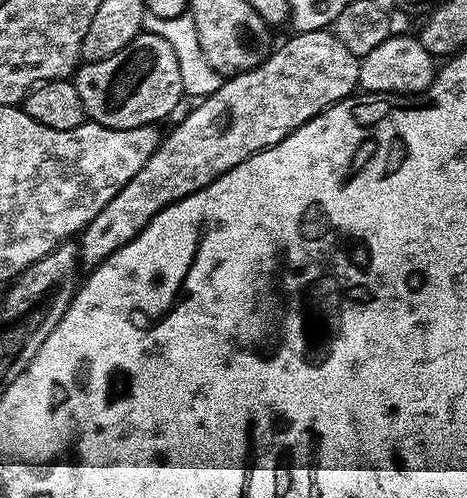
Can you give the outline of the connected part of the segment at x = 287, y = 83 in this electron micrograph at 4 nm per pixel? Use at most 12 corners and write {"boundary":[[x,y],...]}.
{"boundary":[[328,28],[222,80],[91,219],[96,267],[358,88]]}

